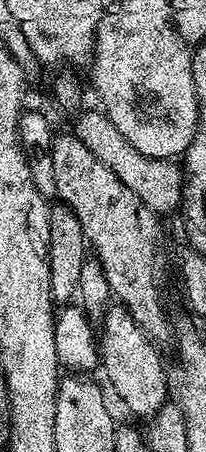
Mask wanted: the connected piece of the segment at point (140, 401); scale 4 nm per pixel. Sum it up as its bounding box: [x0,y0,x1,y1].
[99,305,169,415]

